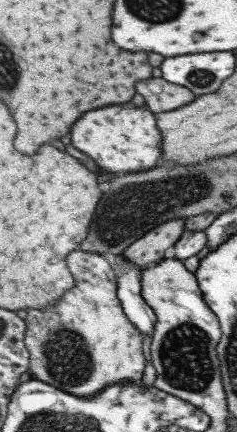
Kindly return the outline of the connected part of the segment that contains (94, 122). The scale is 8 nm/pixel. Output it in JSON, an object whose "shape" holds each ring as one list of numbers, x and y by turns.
{"shape":[[123,104,89,110,73,122,69,130,69,142,108,172,136,173,137,168,150,169,153,164,159,164,159,130,155,128,152,112,145,106,133,108]]}

